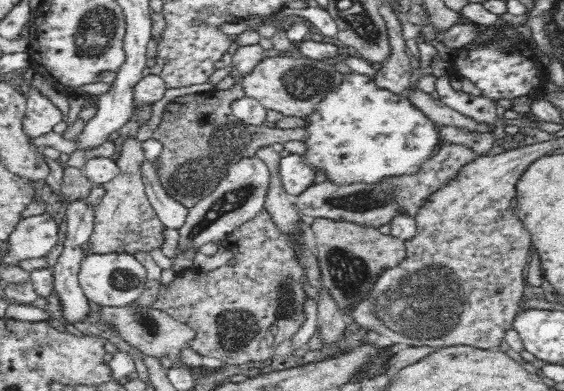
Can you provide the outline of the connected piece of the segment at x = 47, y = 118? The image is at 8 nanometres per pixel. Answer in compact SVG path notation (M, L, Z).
M32 85L24 88L26 111L23 130L27 136L37 138L53 130L62 119L61 111L40 89Z

